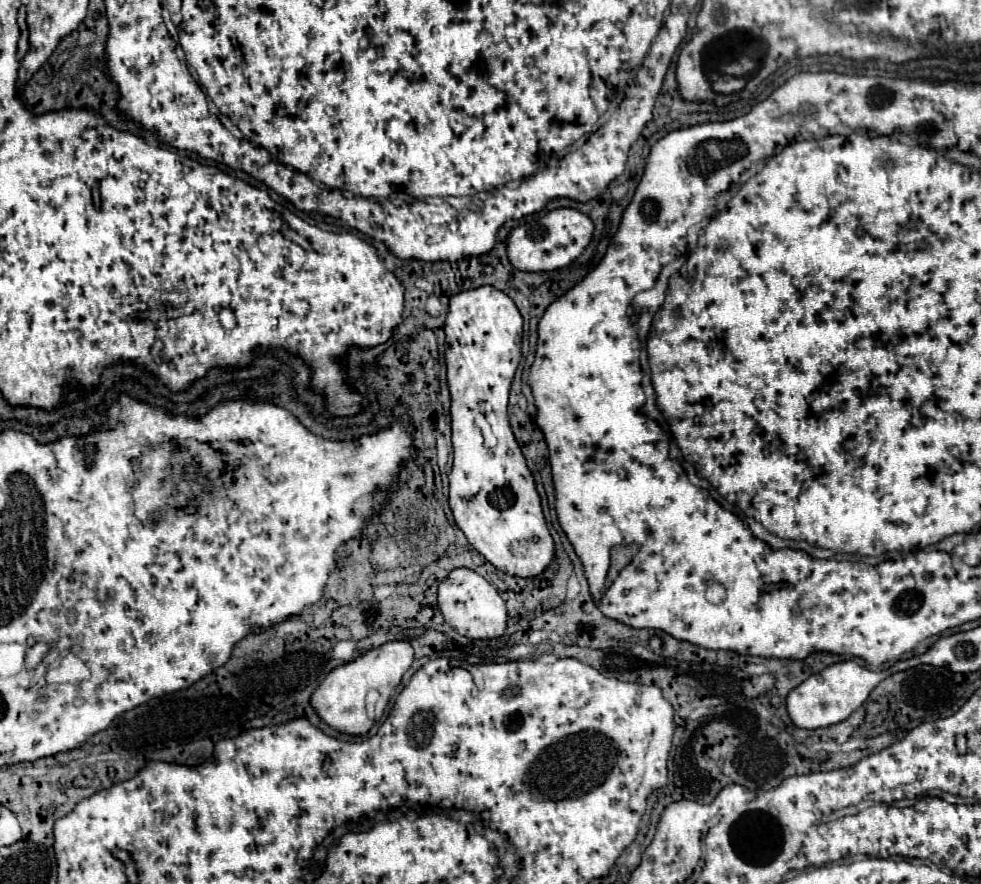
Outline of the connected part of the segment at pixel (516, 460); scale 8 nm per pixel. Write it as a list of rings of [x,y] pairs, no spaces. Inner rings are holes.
[[[485,285],[451,297],[445,319],[445,363],[451,396],[453,469],[449,507],[467,541],[497,569],[517,577],[535,577],[553,559],[553,539],[545,525],[535,481],[513,437],[508,418],[509,389],[521,361],[523,319],[511,297]],[[485,413],[497,437],[495,449],[483,447],[473,417]]]

